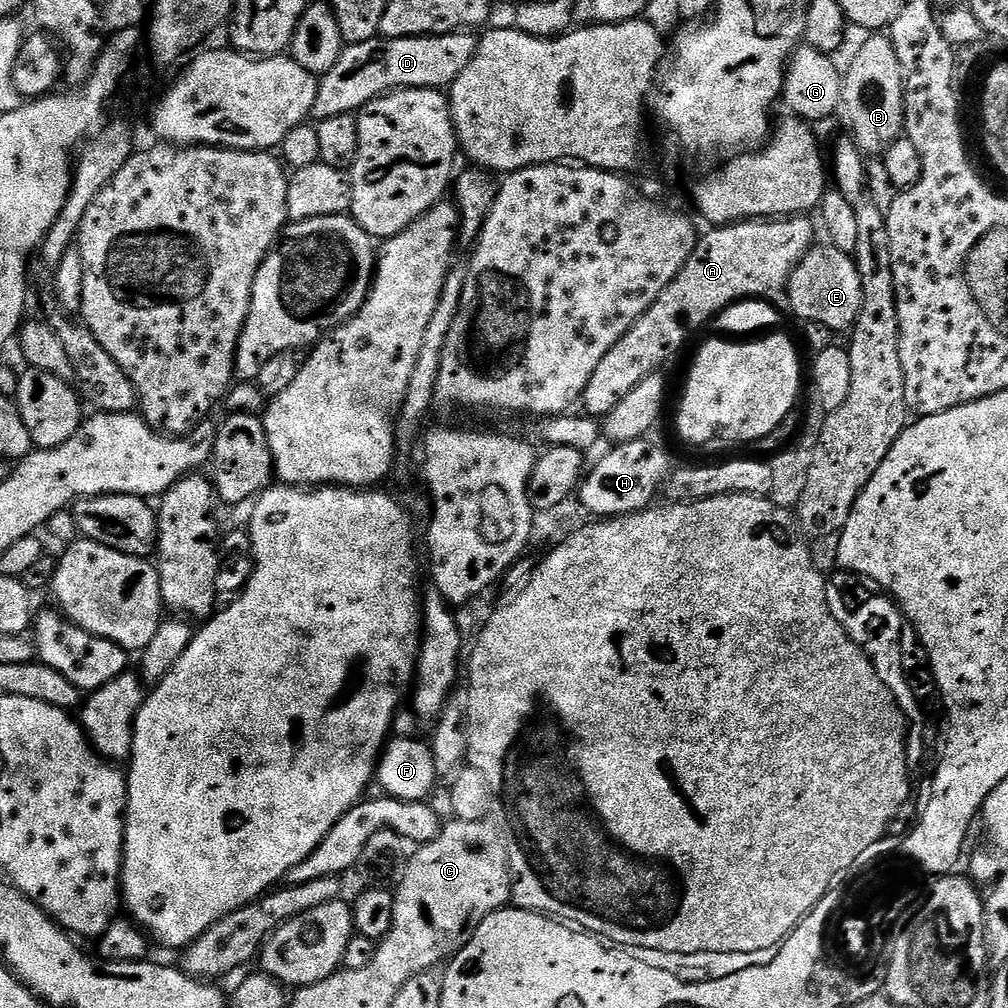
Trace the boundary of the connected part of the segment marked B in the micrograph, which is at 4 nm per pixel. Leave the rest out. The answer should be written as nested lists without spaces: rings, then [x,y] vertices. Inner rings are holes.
[[[869,35],[862,50],[855,55],[848,68],[843,69],[843,111],[848,111],[852,123],[851,135],[866,154],[884,153],[887,148],[905,135],[904,130],[904,75],[898,54],[892,45],[891,35]]]

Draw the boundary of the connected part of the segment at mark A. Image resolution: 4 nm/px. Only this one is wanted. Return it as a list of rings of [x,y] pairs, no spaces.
[[[801,214],[787,218],[741,220],[739,224],[719,225],[709,229],[710,232],[705,235],[703,233],[697,239],[695,250],[686,266],[675,276],[674,282],[670,282],[670,286],[666,286],[666,290],[658,294],[654,306],[650,306],[650,310],[646,310],[646,314],[642,314],[638,322],[634,322],[634,326],[618,342],[618,346],[614,346],[614,350],[610,350],[610,354],[606,354],[602,362],[598,362],[590,382],[586,382],[582,397],[583,411],[597,418],[607,416],[610,410],[614,410],[614,406],[618,406],[618,402],[622,402],[622,398],[626,398],[626,394],[630,394],[630,390],[634,390],[634,386],[638,386],[638,382],[642,382],[642,378],[661,371],[665,367],[663,364],[687,342],[688,335],[698,331],[707,320],[708,323],[715,321],[724,309],[739,301],[768,298],[771,297],[771,292],[776,292],[779,288],[780,291],[787,289],[792,271],[814,247],[815,240],[812,239],[816,232],[808,219],[807,215]]]

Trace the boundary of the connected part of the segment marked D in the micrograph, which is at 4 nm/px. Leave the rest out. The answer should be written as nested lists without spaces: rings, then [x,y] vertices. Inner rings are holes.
[[[461,30],[393,40],[377,38],[349,44],[332,69],[319,77],[312,116],[322,121],[347,112],[356,114],[370,101],[385,96],[387,92],[396,92],[399,88],[443,89],[450,86],[458,74],[470,66],[477,43],[477,37],[471,31]]]

